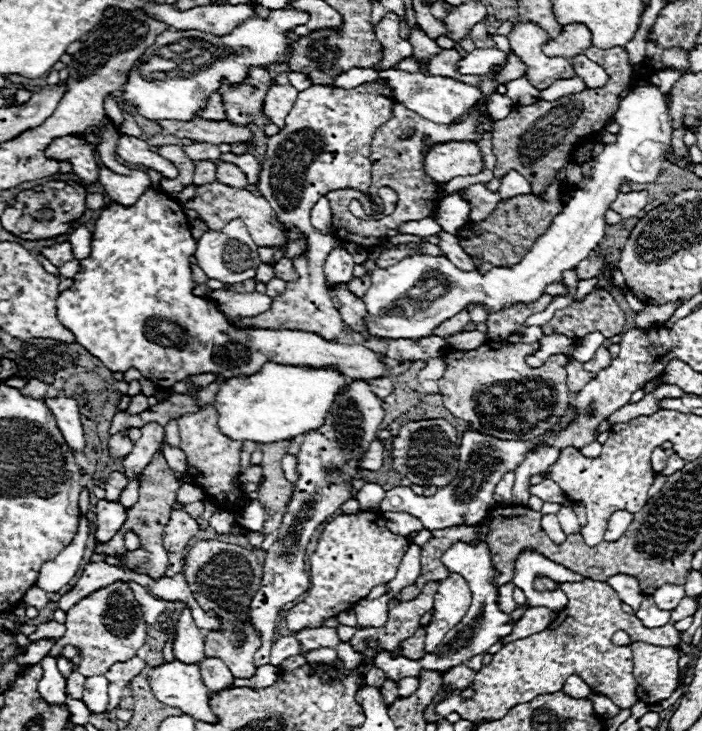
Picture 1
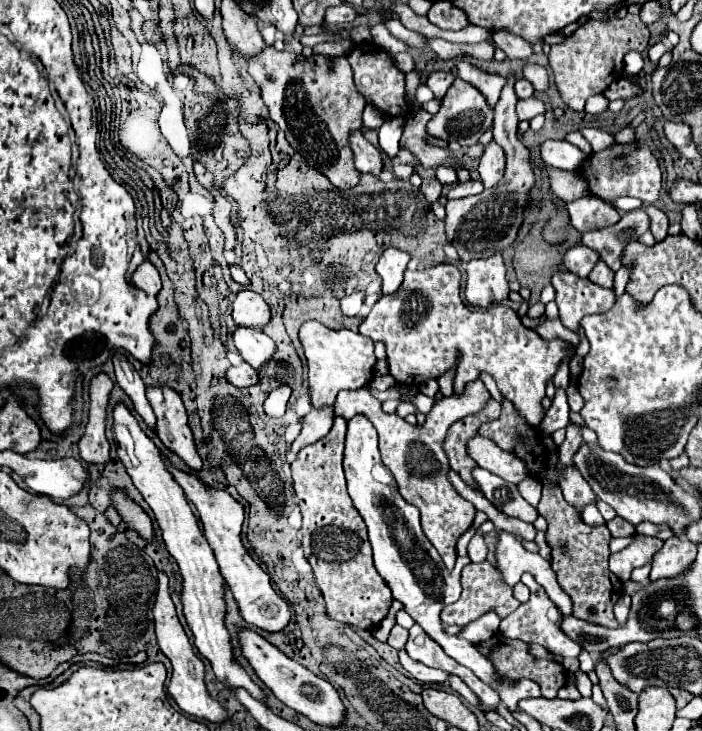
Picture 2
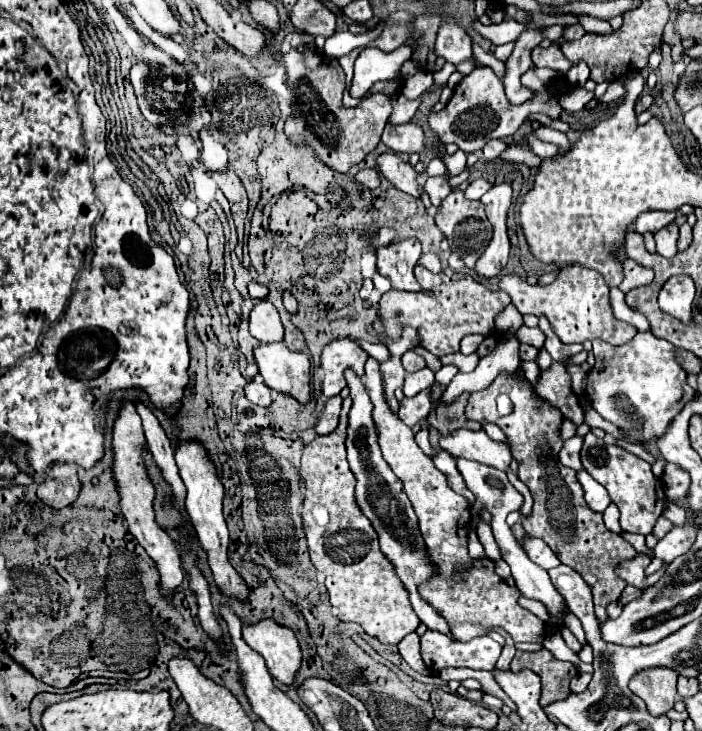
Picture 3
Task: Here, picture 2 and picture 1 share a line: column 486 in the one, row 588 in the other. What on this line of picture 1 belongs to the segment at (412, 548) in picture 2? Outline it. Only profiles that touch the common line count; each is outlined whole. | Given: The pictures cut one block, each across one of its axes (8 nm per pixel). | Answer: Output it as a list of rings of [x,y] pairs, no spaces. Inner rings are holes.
[[[664,584],[660,590],[656,590],[652,594],[652,600],[658,608],[662,610],[674,610],[678,606],[678,602],[686,596],[684,588],[682,586],[676,586],[676,584]]]

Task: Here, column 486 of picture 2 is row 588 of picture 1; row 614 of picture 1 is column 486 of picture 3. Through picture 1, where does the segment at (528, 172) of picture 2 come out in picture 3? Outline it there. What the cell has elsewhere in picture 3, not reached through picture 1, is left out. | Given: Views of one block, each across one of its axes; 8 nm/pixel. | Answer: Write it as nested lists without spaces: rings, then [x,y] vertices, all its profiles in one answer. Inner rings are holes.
[[[452,190],[436,208],[434,219],[438,228],[444,232],[444,236],[450,242],[452,252],[456,252],[466,262],[468,268],[474,268],[476,260],[484,254],[492,238],[492,226],[490,222],[486,222],[484,204],[480,201],[466,200],[463,192]]]

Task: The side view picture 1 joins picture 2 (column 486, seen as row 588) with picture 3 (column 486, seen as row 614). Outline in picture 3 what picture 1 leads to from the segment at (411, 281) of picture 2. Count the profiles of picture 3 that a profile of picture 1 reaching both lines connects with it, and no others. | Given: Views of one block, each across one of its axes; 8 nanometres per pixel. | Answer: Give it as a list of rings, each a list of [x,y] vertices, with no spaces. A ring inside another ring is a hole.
[[[424,266],[414,268],[416,280],[422,286],[422,292],[398,292],[388,290],[382,300],[378,314],[384,320],[386,334],[396,338],[400,336],[400,326],[408,324],[418,330],[422,336],[422,346],[434,356],[444,356],[458,352],[460,340],[468,334],[498,336],[494,330],[494,318],[508,306],[508,294],[502,290],[490,290],[478,280],[462,272],[430,272]]]

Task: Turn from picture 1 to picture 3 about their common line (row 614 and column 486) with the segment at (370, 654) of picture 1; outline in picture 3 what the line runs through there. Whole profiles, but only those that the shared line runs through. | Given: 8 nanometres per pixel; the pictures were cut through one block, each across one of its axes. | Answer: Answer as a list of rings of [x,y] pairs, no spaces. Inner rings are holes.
[[[508,372],[498,374],[486,390],[470,394],[466,416],[470,420],[478,420],[480,424],[494,422],[504,430],[504,434],[510,440],[512,454],[518,460],[518,476],[530,488],[534,498],[534,508],[530,516],[522,518],[526,534],[544,540],[552,548],[552,552],[558,554],[562,564],[574,568],[588,582],[594,594],[596,618],[604,622],[608,618],[606,606],[610,602],[616,602],[622,590],[626,588],[626,582],[620,576],[616,576],[614,568],[622,560],[632,560],[636,556],[636,550],[622,536],[610,532],[604,526],[602,514],[592,512],[586,506],[584,490],[576,478],[576,472],[556,462],[556,454],[564,444],[564,440],[560,438],[560,426],[564,420],[560,410],[556,410],[552,402],[542,400],[526,378],[524,382],[516,382],[514,372]],[[500,392],[506,392],[514,404],[514,410],[508,416],[498,416],[496,412],[496,396]]]

